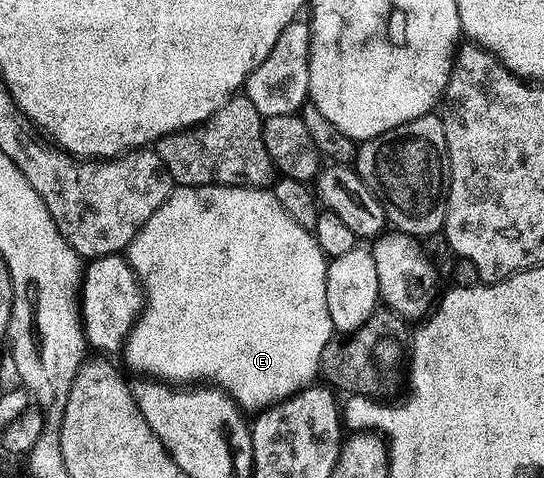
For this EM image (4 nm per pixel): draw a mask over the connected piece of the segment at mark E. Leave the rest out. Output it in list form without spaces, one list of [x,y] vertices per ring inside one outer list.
[[[174,185],[174,187],[173,187],[173,190],[172,190],[172,191],[171,191],[171,192],[170,192],[170,193],[169,193],[169,195],[168,195],[168,196],[167,196],[167,200],[163,200],[163,204],[162,204],[162,205],[161,205],[161,206],[160,206],[160,208],[159,208],[159,209],[157,209],[157,211],[155,211],[155,213],[153,213],[153,215],[152,215],[152,216],[151,216],[151,220],[147,220],[147,224],[143,224],[143,228],[142,228],[142,229],[141,229],[141,230],[140,230],[140,232],[139,232],[139,233],[137,233],[137,235],[135,235],[135,236],[134,236],[134,237],[133,237],[133,242],[132,242],[132,244],[130,244],[130,245],[129,245],[129,247],[127,247],[127,261],[128,261],[128,264],[129,264],[129,267],[130,267],[130,268],[131,268],[131,269],[132,269],[132,270],[133,270],[133,274],[134,274],[134,276],[136,276],[136,277],[137,277],[137,280],[138,280],[138,282],[140,282],[140,284],[141,284],[141,294],[142,294],[142,295],[143,295],[143,299],[144,299],[144,298],[145,298],[145,310],[144,310],[144,306],[143,306],[143,309],[142,309],[142,310],[141,310],[141,311],[140,311],[140,313],[138,313],[138,315],[137,315],[137,320],[136,320],[136,322],[134,322],[134,323],[133,323],[133,325],[132,325],[132,327],[131,327],[131,329],[130,329],[130,330],[129,330],[129,331],[128,331],[128,334],[127,334],[127,337],[126,337],[126,339],[125,339],[125,341],[124,341],[124,343],[123,343],[123,355],[124,355],[124,354],[125,354],[125,358],[126,358],[126,360],[127,360],[127,361],[129,361],[129,362],[130,362],[130,364],[131,364],[131,365],[133,365],[133,366],[134,366],[134,368],[135,368],[135,369],[137,369],[137,370],[138,370],[138,372],[139,372],[139,373],[141,373],[141,374],[145,374],[145,375],[141,375],[141,376],[148,376],[148,377],[149,377],[149,378],[150,378],[150,379],[153,379],[153,380],[160,380],[160,381],[162,381],[162,382],[164,382],[164,383],[166,383],[166,384],[208,384],[208,385],[209,385],[209,386],[210,386],[210,387],[213,387],[213,388],[216,388],[216,389],[219,389],[219,390],[223,390],[223,391],[225,391],[225,393],[226,393],[226,394],[228,394],[228,395],[229,395],[229,397],[230,397],[230,398],[232,398],[232,399],[233,399],[233,401],[234,401],[234,402],[236,402],[236,403],[237,403],[237,405],[238,405],[238,406],[240,406],[240,407],[241,407],[241,409],[242,409],[242,411],[245,411],[245,412],[250,412],[250,411],[249,411],[249,410],[253,410],[253,411],[252,411],[252,412],[260,412],[260,411],[262,411],[262,410],[266,410],[266,409],[268,409],[268,407],[269,407],[269,406],[274,406],[274,405],[276,405],[276,403],[277,403],[277,402],[281,402],[281,401],[282,401],[282,400],[284,400],[284,398],[289,398],[289,397],[290,397],[290,396],[291,396],[291,395],[292,395],[292,394],[298,394],[298,392],[299,392],[299,391],[300,391],[300,390],[304,390],[304,389],[305,389],[305,387],[307,387],[307,386],[311,386],[311,385],[314,385],[314,382],[315,382],[315,379],[316,379],[316,378],[313,378],[313,377],[315,377],[315,376],[316,376],[316,377],[318,377],[318,374],[319,374],[319,371],[320,371],[320,368],[321,368],[321,357],[322,357],[322,356],[323,356],[323,348],[324,348],[324,347],[325,347],[325,345],[327,345],[327,344],[328,344],[328,343],[329,343],[329,341],[331,341],[331,340],[332,340],[332,338],[333,338],[333,337],[335,337],[335,331],[334,331],[334,328],[333,328],[333,325],[332,325],[332,324],[331,324],[331,312],[327,312],[327,284],[326,284],[326,283],[325,283],[325,267],[326,267],[326,265],[327,265],[327,259],[326,259],[326,256],[325,256],[325,253],[323,253],[323,251],[321,251],[321,249],[320,249],[320,248],[319,248],[319,244],[318,244],[318,243],[317,243],[317,242],[316,242],[316,241],[315,241],[315,239],[314,239],[314,238],[313,238],[313,236],[312,236],[312,233],[310,233],[310,231],[308,231],[308,230],[304,230],[304,229],[303,229],[303,228],[299,228],[299,224],[295,224],[295,220],[291,220],[291,216],[287,216],[287,211],[285,211],[285,209],[284,209],[284,208],[283,208],[283,204],[279,204],[279,200],[275,200],[275,196],[274,196],[274,195],[273,195],[273,191],[272,191],[272,189],[269,189],[269,188],[262,188],[262,187],[259,187],[259,186],[178,186],[178,185]]]

